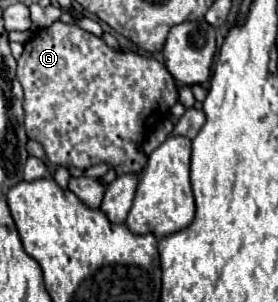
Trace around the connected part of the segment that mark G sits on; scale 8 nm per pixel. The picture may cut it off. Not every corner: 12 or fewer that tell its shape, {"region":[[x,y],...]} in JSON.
{"region":[[54,22],[18,60],[56,166],[142,172],[164,64]]}

